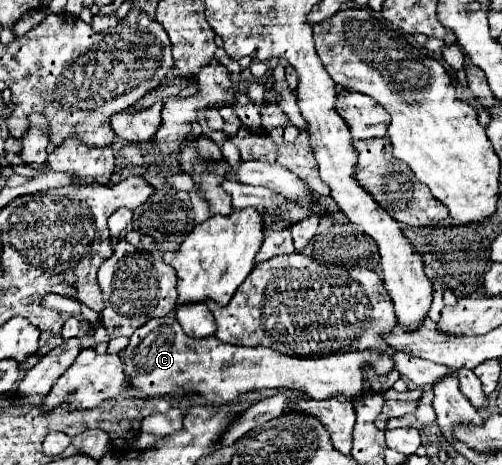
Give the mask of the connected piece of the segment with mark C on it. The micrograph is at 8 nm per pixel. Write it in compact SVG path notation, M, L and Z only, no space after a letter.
M152 318L130 336L130 344L122 352L124 372L128 374L130 388L140 390L142 398L164 398L174 388L186 386L190 392L206 398L208 404L228 404L238 394L267 388L302 390L314 400L328 400L344 396L356 400L364 392L364 368L386 376L394 370L392 354L386 352L346 352L322 358L296 358L280 354L264 346L234 346L224 344L216 336L190 338L182 332L176 318Z

